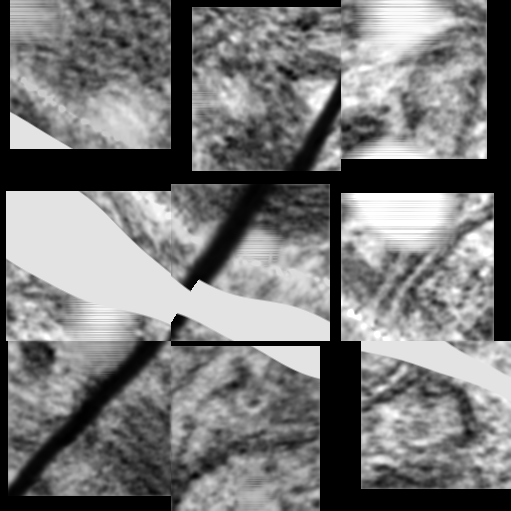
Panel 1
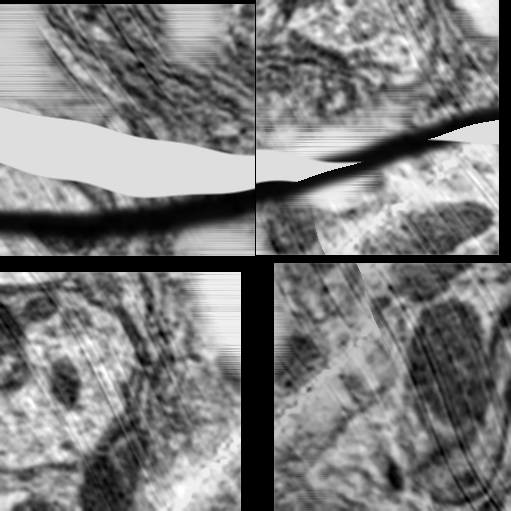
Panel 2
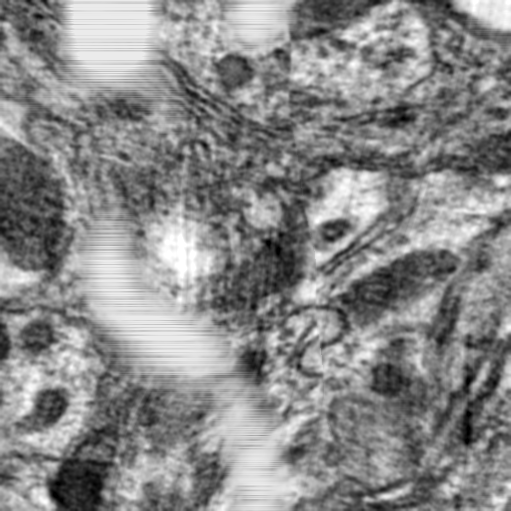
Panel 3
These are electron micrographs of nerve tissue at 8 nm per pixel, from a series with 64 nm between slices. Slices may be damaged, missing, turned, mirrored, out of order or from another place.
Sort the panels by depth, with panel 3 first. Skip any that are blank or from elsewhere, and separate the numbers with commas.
3, 1, 2

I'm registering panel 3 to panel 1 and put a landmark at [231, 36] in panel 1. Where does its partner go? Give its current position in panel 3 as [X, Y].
[281, 159]

